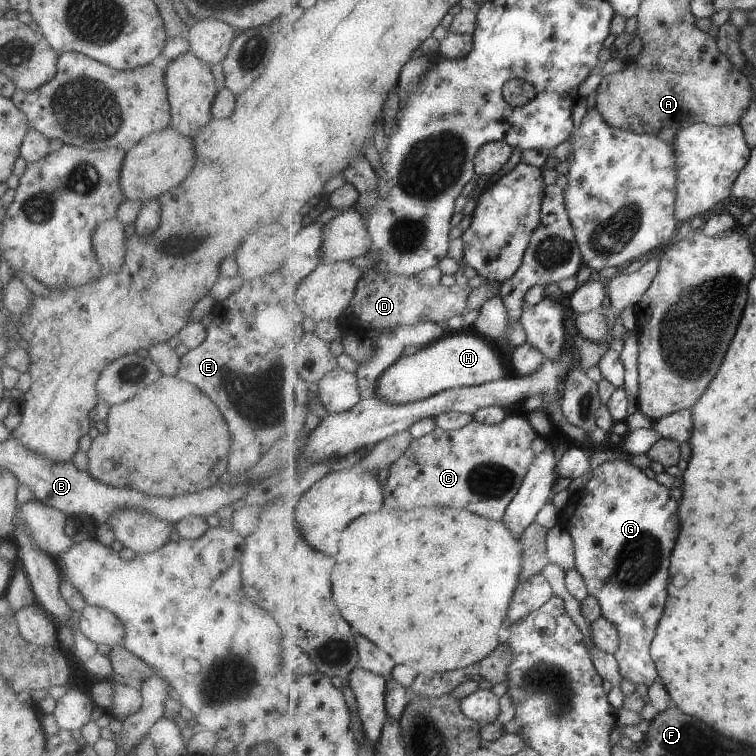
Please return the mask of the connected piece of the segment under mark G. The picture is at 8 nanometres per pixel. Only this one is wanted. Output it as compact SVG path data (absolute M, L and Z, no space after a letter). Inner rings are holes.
M626 459L604 462L593 471L579 501L573 507L569 505L567 514L563 514L563 524L574 540L576 569L585 578L590 594L599 598L603 616L619 628L621 644L614 654L619 675L634 685L651 688L661 678L651 647L667 602L669 564L679 528L679 502L671 496L670 488L649 478Z

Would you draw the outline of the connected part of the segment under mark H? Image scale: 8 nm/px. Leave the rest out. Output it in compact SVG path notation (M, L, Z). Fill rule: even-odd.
M474 330L473 332L457 332L451 336L445 335L441 340L430 343L425 347L419 348L412 355L403 356L397 363L385 372L379 382L377 382L376 396L389 402L389 404L411 404L425 400L430 396L435 396L444 390L457 387L470 387L482 385L491 381L513 375L510 360L506 358L502 348L494 341L490 341L486 336Z

